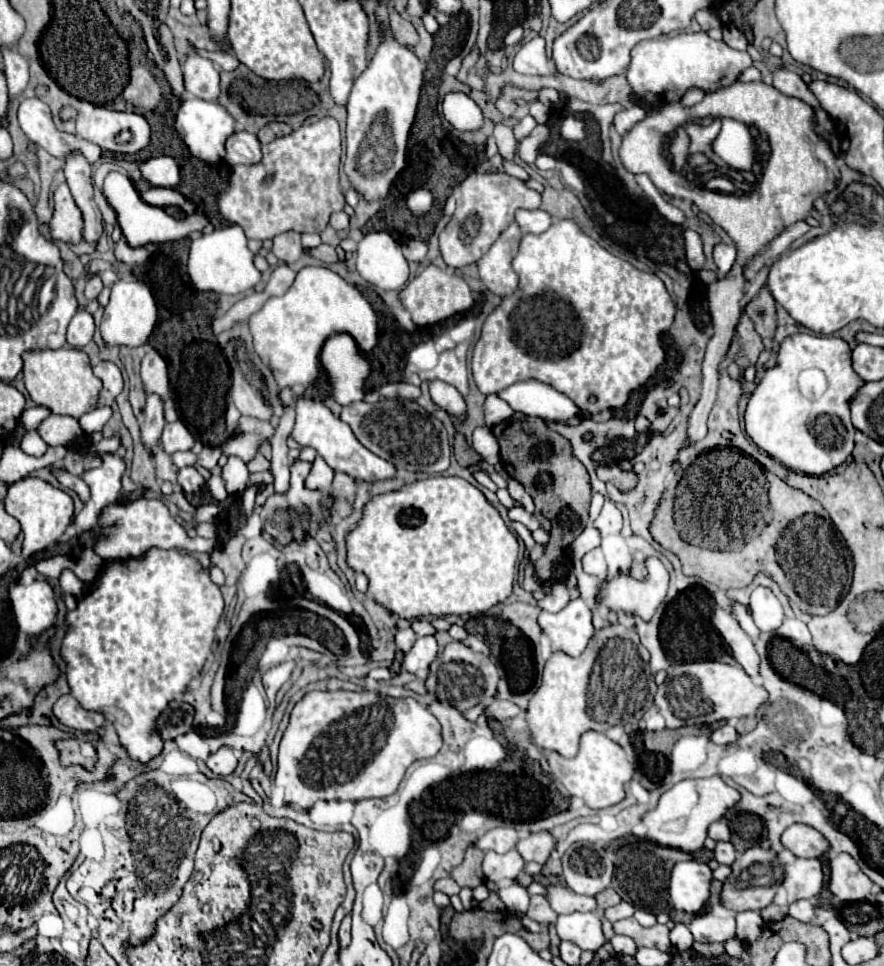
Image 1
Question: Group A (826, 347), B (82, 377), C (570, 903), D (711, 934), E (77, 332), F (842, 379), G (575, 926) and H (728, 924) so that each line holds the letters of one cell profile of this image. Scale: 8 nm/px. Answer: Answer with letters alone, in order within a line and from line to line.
A F
B
C
D H
E
G

